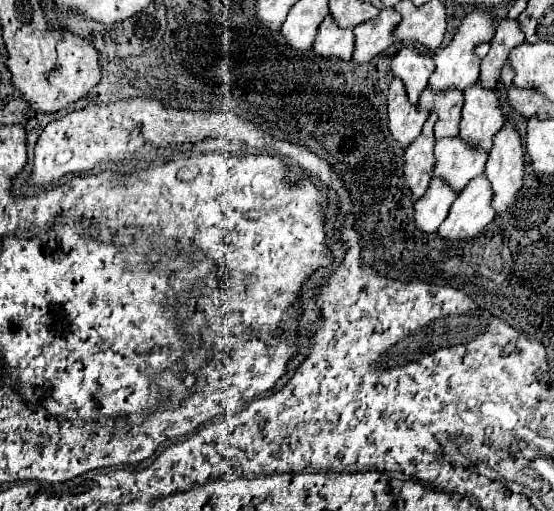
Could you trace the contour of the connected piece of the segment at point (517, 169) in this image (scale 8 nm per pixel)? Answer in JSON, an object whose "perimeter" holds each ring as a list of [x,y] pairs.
{"perimeter":[[[507,123],[493,139],[493,151],[485,167],[485,175],[493,189],[493,209],[495,219],[501,219],[513,203],[517,201],[519,189],[523,185],[523,149],[519,133]]]}

